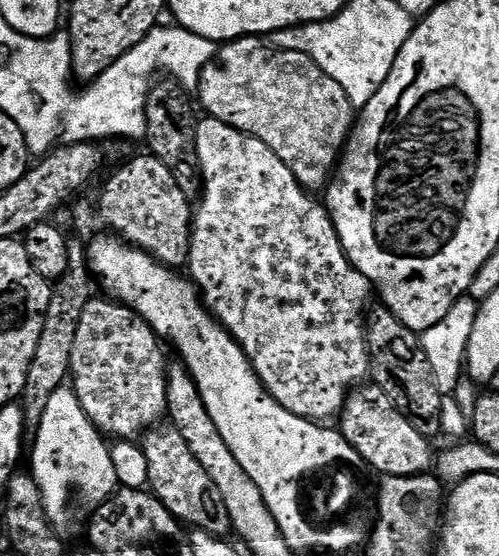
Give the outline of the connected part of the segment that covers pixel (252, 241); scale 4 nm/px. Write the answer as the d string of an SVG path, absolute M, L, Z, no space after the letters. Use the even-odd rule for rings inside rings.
M208 117L202 118L198 122L197 132L195 133L195 141L193 147L195 148L195 162L201 172L201 194L195 203L195 210L193 214L193 232L191 233L191 243L189 245L189 261L187 264L188 278L192 279L193 284L197 286L201 293L201 301L204 303L206 309L213 314L214 318L222 324L229 331L229 336L237 342L243 353L249 358L249 364L253 367L253 372L257 374L262 386L265 387L267 393L279 401L279 405L283 405L283 409L287 409L291 413L295 413L304 419L311 419L314 421L329 421L329 418L340 416L342 407L345 406L345 399L349 396L350 389L358 386L362 382L361 378L366 378L369 375L369 350L365 344L365 319L367 308L370 306L369 295L374 294L373 286L367 281L367 277L363 277L363 273L359 273L359 269L355 269L355 265L351 265L351 261L347 257L347 253L341 244L339 233L335 233L335 225L331 221L329 212L320 198L314 197L310 192L306 191L304 187L299 185L299 181L291 169L287 169L287 165L283 165L283 161L279 161L279 157L275 157L275 153L271 153L271 149L267 149L267 145L263 145L263 141L259 141L255 137L251 137L247 133L243 133L239 129L235 129L231 125L227 125L221 119L210 119Z

